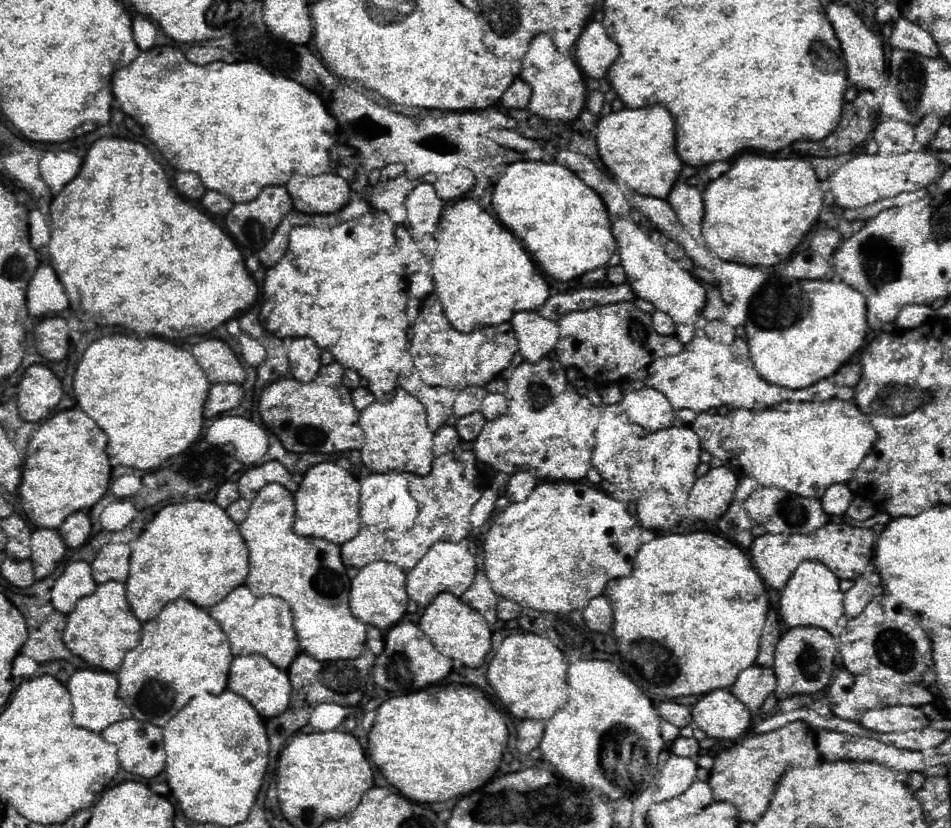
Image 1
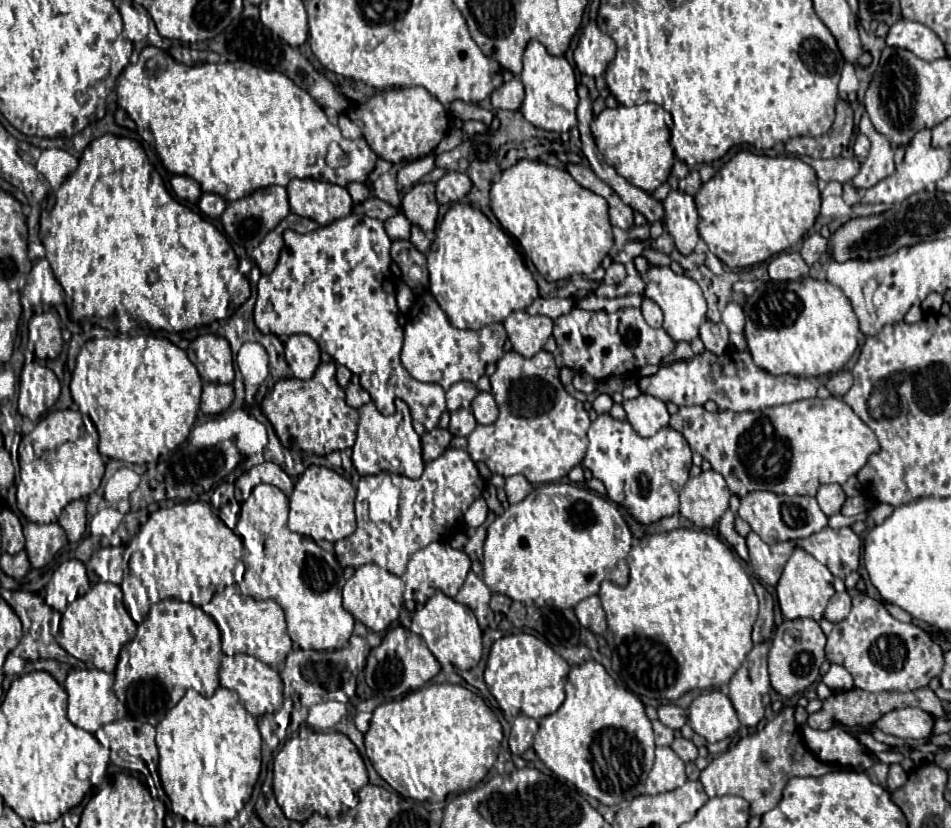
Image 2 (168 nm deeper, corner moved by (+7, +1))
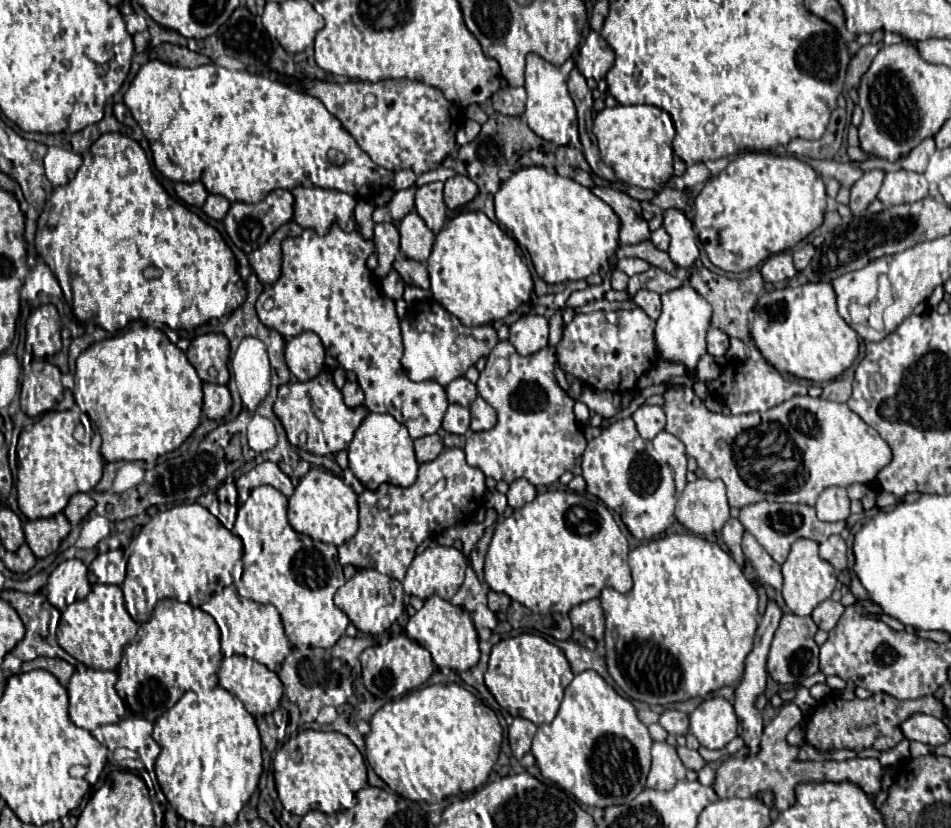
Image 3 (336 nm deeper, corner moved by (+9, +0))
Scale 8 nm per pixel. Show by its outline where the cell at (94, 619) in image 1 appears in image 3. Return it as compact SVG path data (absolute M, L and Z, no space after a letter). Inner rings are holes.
M94 584L92 592L84 600L76 600L62 612L56 636L58 644L88 668L114 670L120 664L124 646L134 640L138 628L139 625L130 618L124 606L124 596L120 586Z

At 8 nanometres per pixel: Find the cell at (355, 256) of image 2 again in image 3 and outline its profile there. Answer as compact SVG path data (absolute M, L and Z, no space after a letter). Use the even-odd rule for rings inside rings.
M332 224L330 232L324 236L318 236L314 230L304 230L296 238L288 236L282 242L282 276L258 296L256 312L266 328L280 332L286 340L306 330L318 334L326 348L326 354L336 358L344 370L356 374L358 384L366 394L364 406L370 412L392 414L400 424L408 428L412 438L434 434L442 426L442 418L448 408L446 392L436 382L412 382L406 372L400 370L402 334L400 320L394 310L394 300L382 294L376 276L366 266L368 256L374 252L374 240L366 240L358 228L344 232L338 224Z

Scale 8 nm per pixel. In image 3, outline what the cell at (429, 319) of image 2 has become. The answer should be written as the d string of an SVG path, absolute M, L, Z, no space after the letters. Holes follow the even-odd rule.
M434 300L422 302L418 308L410 308L400 328L404 338L402 366L408 378L414 382L434 380L440 386L446 386L452 380L464 376L466 370L474 366L478 358L488 356L488 352L492 352L492 348L498 344L498 334L494 326L486 324L466 328Z

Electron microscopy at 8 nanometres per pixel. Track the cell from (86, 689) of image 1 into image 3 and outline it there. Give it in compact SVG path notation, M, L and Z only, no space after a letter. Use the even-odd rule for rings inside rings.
M88 668L86 672L74 672L68 684L68 698L70 698L70 720L84 728L84 730L94 730L102 724L112 724L112 722L120 722L124 716L124 704L118 698L114 684L116 684L118 676L116 672L108 672L108 670L92 670Z

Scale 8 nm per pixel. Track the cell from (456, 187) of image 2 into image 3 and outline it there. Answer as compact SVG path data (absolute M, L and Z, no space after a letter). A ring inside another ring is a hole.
M452 176L444 182L444 202L450 210L464 206L478 194L478 186L468 176Z

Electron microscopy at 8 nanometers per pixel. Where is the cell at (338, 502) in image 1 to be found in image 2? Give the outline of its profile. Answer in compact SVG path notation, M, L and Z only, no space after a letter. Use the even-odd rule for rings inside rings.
M312 465L306 469L304 475L298 477L290 495L290 529L294 533L312 537L314 541L326 539L330 543L336 543L340 539L346 539L356 531L354 497L356 489L350 481L346 481L328 467Z

